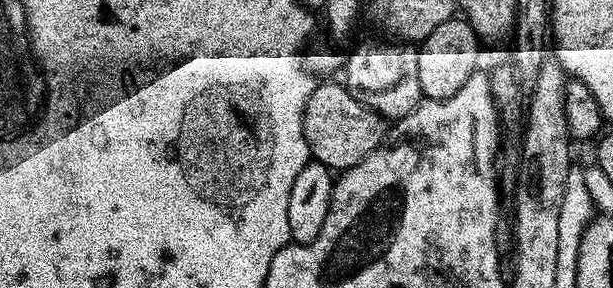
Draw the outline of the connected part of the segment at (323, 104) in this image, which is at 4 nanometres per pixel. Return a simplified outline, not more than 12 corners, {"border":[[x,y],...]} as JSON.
{"border":[[321,81],[304,109],[308,153],[343,172],[390,126],[343,84]]}

